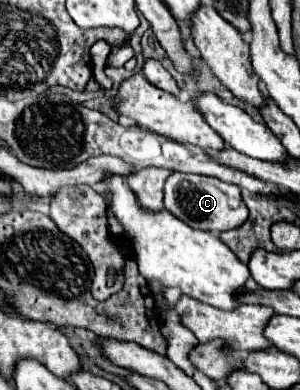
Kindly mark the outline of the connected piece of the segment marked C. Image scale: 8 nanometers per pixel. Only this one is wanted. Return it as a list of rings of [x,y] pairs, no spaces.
[[[173,172],[165,182],[165,210],[183,220],[191,228],[209,230],[209,232],[225,232],[245,224],[247,206],[241,200],[241,190],[233,184],[223,184],[221,180],[211,180],[209,176],[183,174]]]

